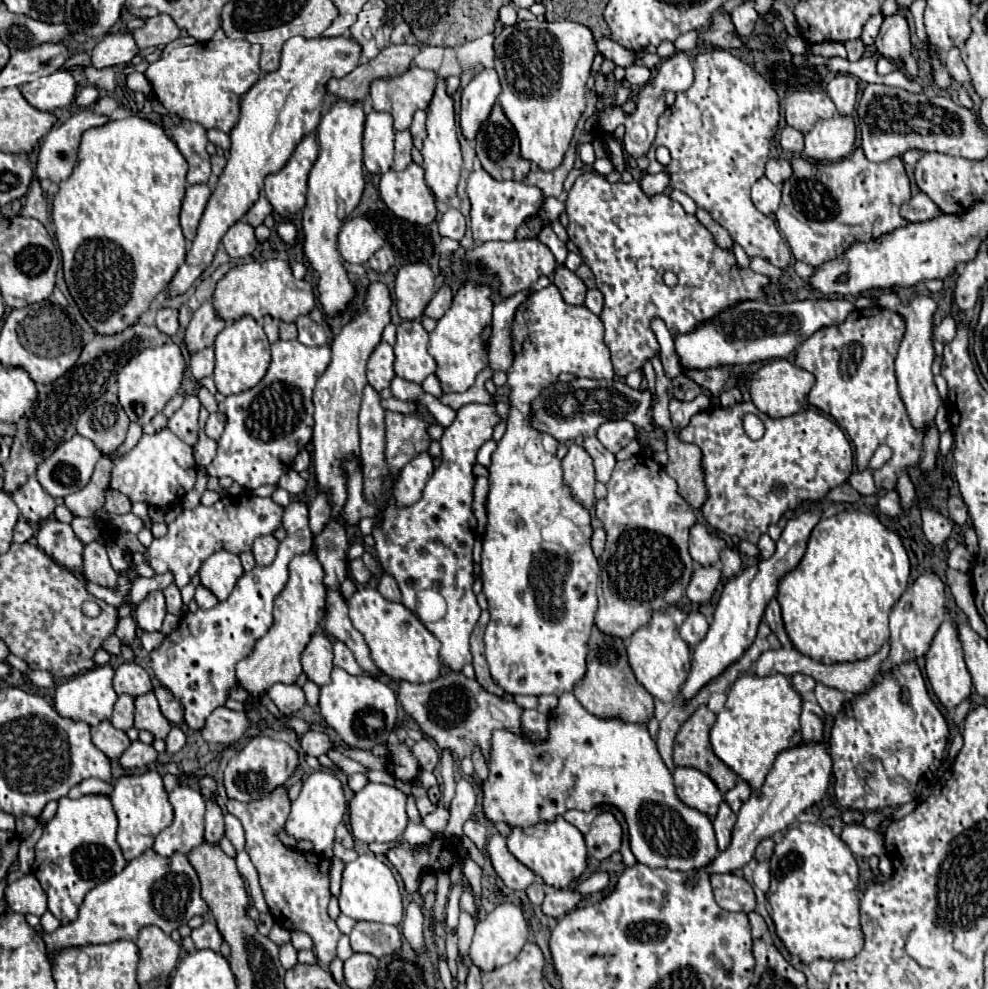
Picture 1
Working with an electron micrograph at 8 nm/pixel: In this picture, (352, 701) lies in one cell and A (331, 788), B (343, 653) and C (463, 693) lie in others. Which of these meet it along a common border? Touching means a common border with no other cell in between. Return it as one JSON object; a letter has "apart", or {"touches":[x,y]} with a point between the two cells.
{"A":"apart","B":{"touches":[347,671]},"C":{"touches":[396,694]}}

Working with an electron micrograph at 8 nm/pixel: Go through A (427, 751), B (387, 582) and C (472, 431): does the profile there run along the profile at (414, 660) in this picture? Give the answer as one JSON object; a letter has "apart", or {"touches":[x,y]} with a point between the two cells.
{"A":"apart","B":{"touches":[384,597]},"C":{"touches":[438,641]}}

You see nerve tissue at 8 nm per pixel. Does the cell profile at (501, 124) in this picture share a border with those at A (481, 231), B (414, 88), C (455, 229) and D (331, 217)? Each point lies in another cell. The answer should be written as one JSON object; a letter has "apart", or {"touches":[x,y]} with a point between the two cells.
{"A":{"touches":[494,176]},"B":"apart","C":"apart","D":"apart"}

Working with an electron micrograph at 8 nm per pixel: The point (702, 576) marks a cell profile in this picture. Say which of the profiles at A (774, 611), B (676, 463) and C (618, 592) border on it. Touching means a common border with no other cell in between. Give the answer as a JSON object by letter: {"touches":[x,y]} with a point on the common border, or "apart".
{"A":"apart","B":"apart","C":{"touches":[689,580]}}

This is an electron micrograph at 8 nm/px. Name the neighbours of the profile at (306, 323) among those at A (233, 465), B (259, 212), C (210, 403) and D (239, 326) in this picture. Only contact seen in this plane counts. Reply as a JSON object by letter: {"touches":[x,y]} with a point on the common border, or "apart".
{"A":{"touches":[309,345]},"B":"apart","C":"apart","D":"apart"}

